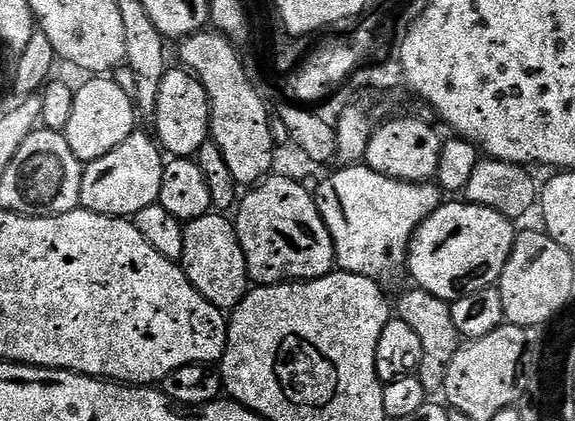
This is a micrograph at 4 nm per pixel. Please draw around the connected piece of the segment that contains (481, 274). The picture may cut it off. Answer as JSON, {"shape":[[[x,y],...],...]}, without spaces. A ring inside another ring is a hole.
{"shape":[[[459,201],[459,203],[443,202],[416,229],[410,242],[408,252],[408,272],[415,279],[417,286],[423,291],[432,293],[432,297],[440,297],[445,303],[455,303],[460,297],[468,297],[468,293],[476,293],[485,287],[493,287],[504,273],[504,265],[508,265],[508,257],[514,248],[516,238],[515,224],[506,219],[496,209],[481,207],[475,203]]]}

